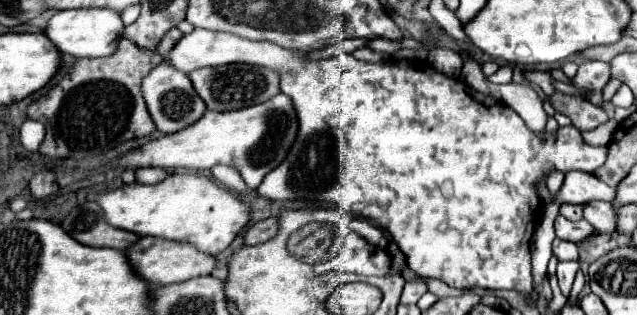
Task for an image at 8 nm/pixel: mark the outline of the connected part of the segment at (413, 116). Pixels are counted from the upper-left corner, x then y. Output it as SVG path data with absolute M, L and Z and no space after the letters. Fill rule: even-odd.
M194 29L190 35L184 35L178 45L170 51L166 57L172 61L172 65L184 73L192 73L194 69L208 67L208 65L226 65L226 63L246 63L250 65L264 65L280 75L280 91L284 95L290 95L294 101L294 107L298 111L298 121L300 121L300 131L298 137L284 159L274 171L270 171L262 185L258 187L258 193L268 199L312 199L312 201L330 201L342 207L346 213L362 215L366 219L372 219L376 225L386 229L394 243L402 247L400 251L406 255L406 263L412 271L424 277L434 277L450 287L462 289L462 287L488 287L488 289L514 289L522 293L532 291L532 273L530 273L530 239L534 235L534 225L540 221L540 207L542 201L538 197L538 183L544 181L550 171L584 171L584 173L594 173L598 167L604 165L606 161L606 147L592 147L584 143L580 131L574 125L560 127L556 135L550 133L532 133L526 123L522 123L522 117L506 107L506 103L494 99L492 95L484 95L480 91L470 91L462 79L448 77L440 71L436 71L428 61L420 59L402 59L402 61L382 61L382 63L364 63L354 59L350 53L340 53L336 57L328 59L318 59L318 61L308 61L306 53L302 51L286 51L284 47L278 47L276 43L266 43L266 41L250 41L242 39L240 35L234 33L218 33L218 31L208 31L208 29Z

